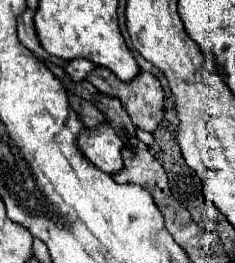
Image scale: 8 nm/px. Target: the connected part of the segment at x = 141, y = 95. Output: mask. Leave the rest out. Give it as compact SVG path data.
M97 66L97 68L89 74L87 80L89 80L101 94L107 94L107 96L111 96L111 98L119 98L121 104L123 104L123 108L127 110L131 122L133 122L137 128L147 130L147 132L155 132L157 126L161 124L161 120L163 120L163 116L165 116L165 106L163 106L163 102L165 102L165 92L163 92L161 82L159 82L153 74L149 74L149 72L139 72L139 76L137 76L133 82L123 82L123 80L117 80L117 76L113 76L113 72L109 72L107 68Z

